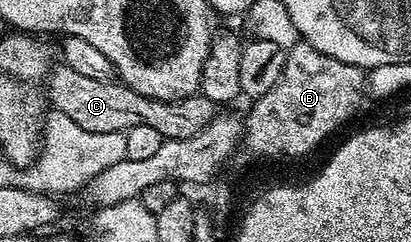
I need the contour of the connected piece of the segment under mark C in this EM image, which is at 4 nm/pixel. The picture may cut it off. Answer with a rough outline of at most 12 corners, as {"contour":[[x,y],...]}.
{"contour":[[57,64],[46,99],[82,131],[151,127],[190,139],[218,116],[203,95],[138,95]]}

